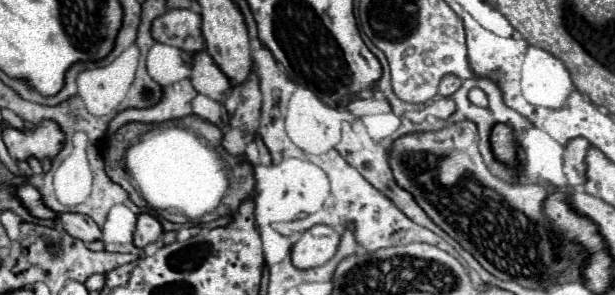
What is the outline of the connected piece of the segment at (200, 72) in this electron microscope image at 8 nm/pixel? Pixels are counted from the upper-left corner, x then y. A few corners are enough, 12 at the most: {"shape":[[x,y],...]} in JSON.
{"shape":[[207,52],[195,54],[191,84],[223,102],[229,78]]}

